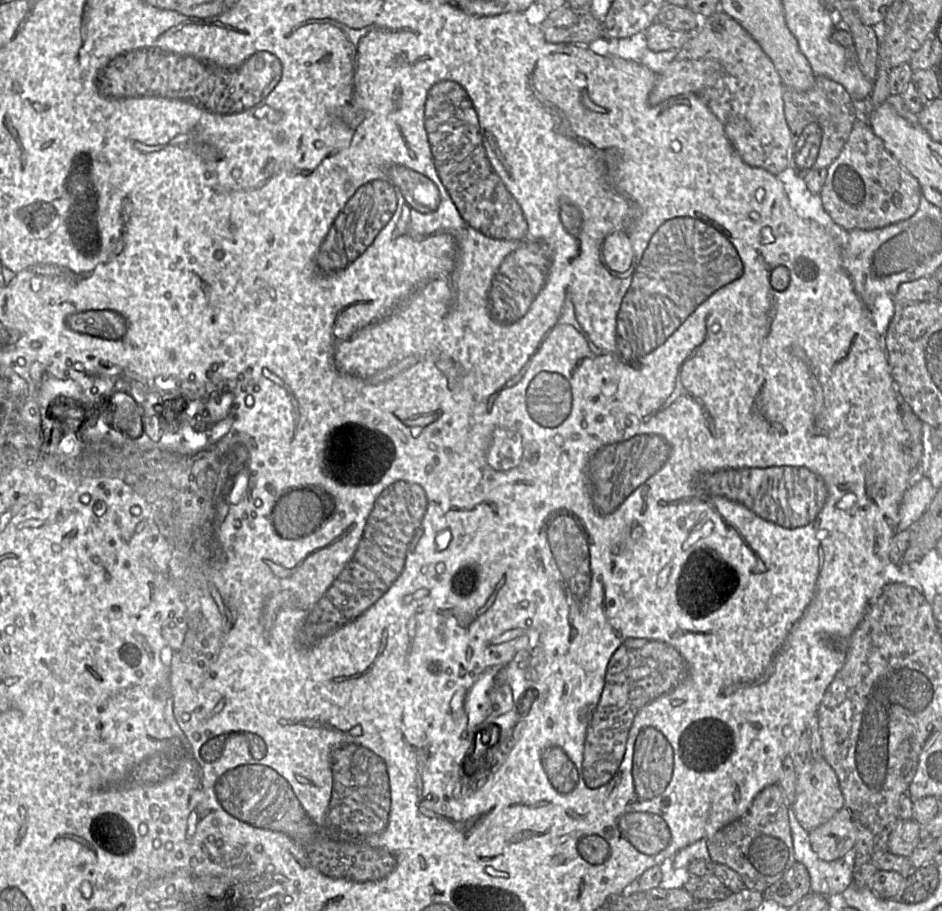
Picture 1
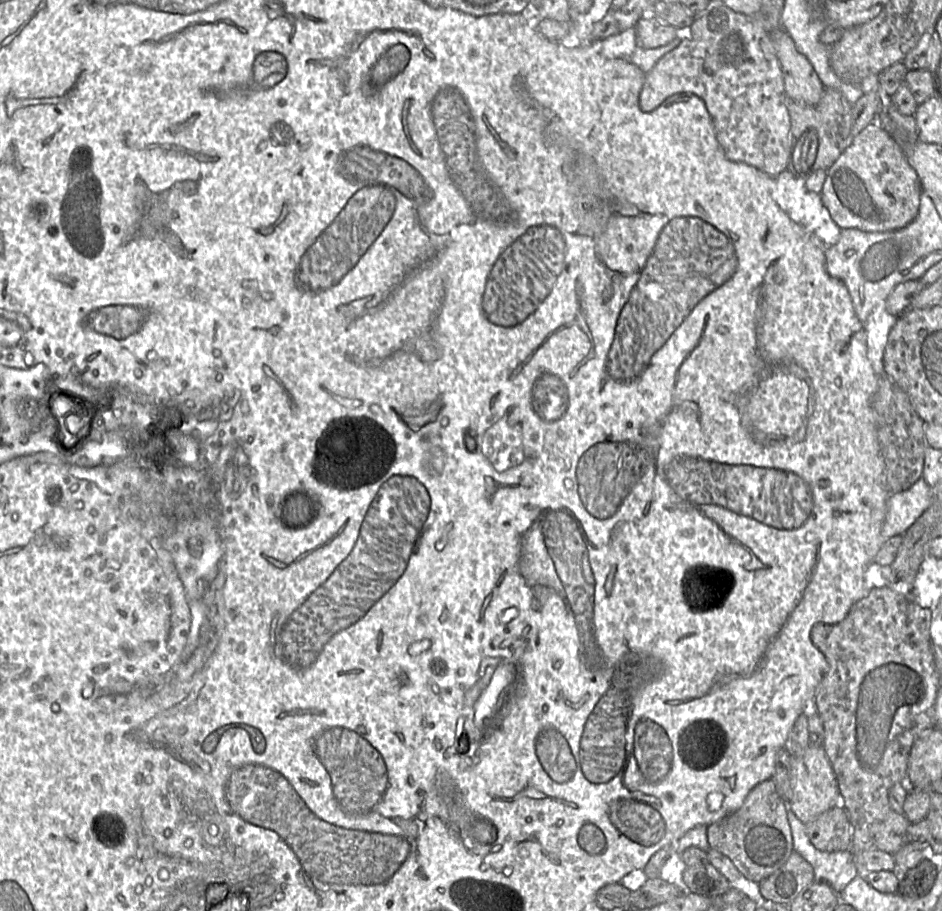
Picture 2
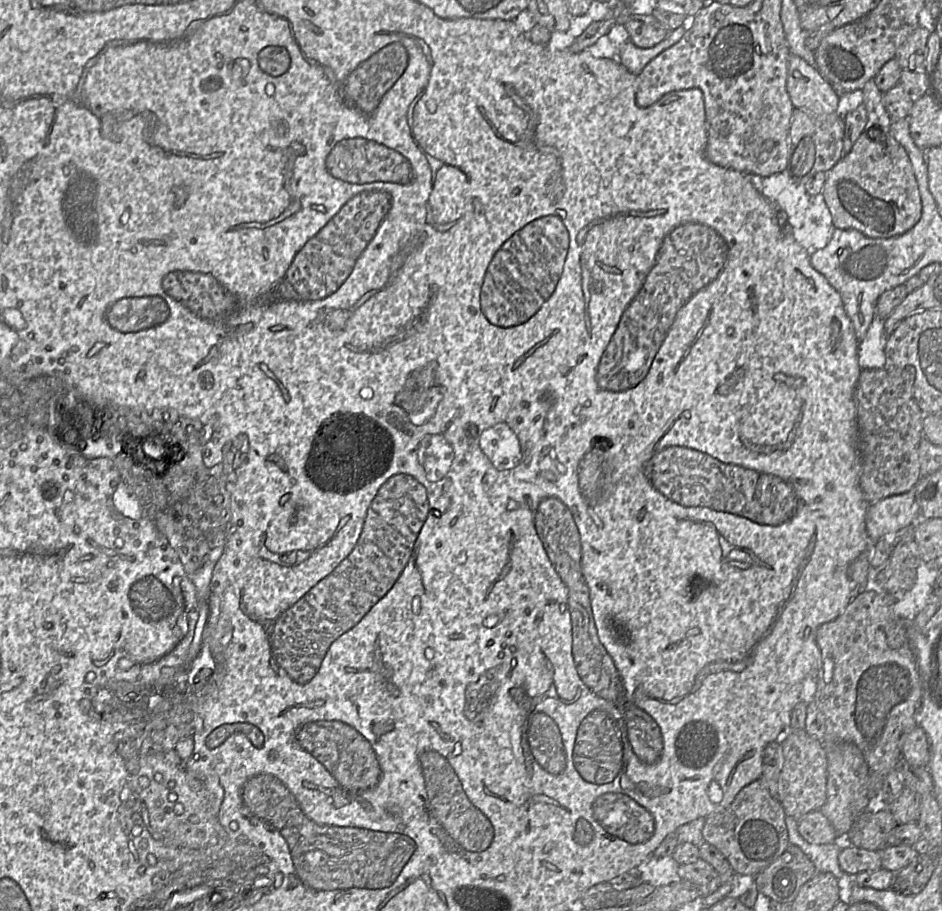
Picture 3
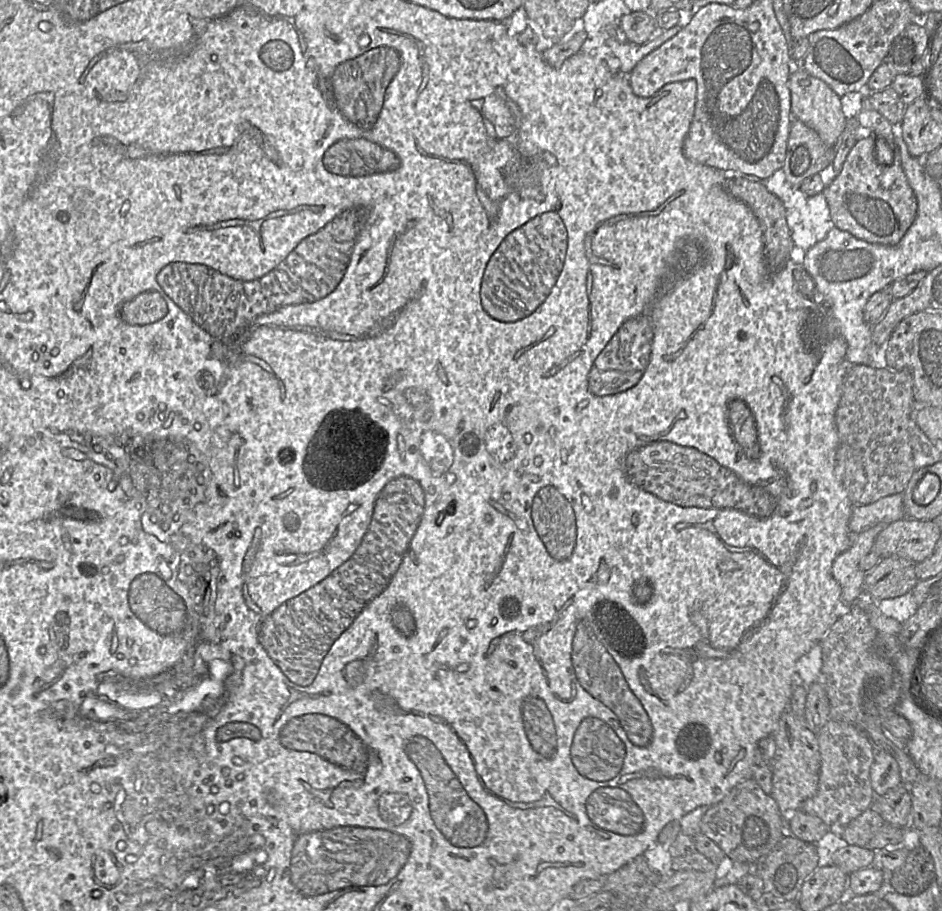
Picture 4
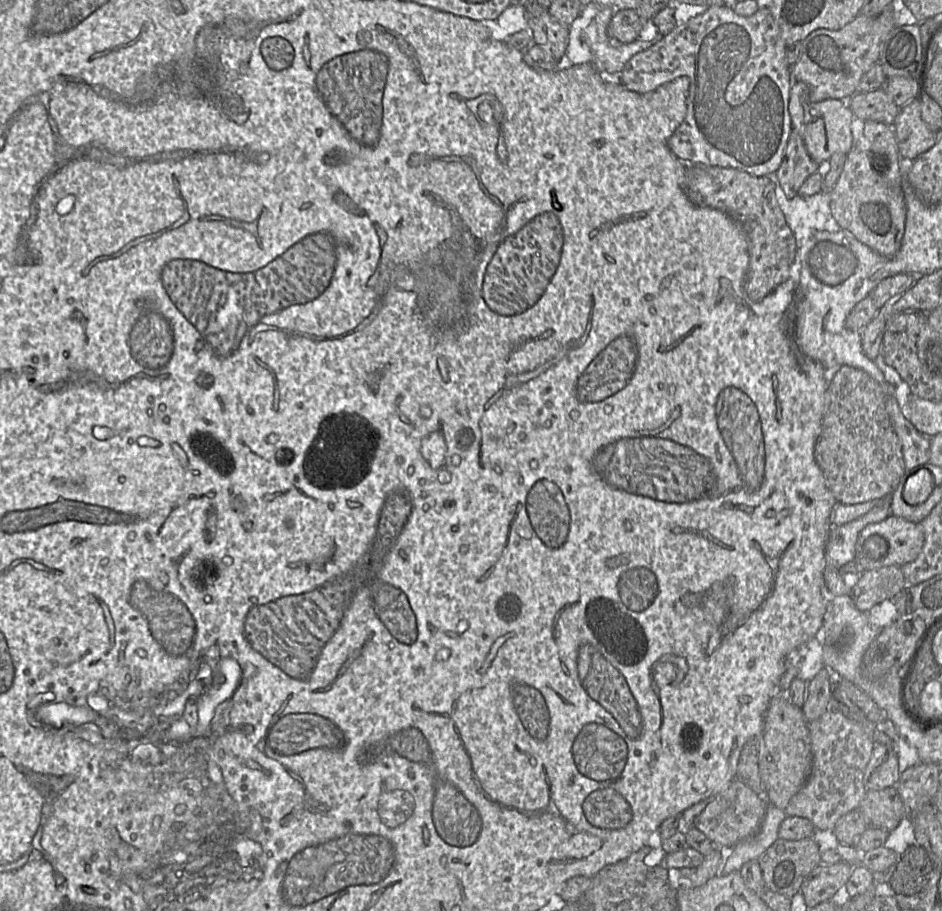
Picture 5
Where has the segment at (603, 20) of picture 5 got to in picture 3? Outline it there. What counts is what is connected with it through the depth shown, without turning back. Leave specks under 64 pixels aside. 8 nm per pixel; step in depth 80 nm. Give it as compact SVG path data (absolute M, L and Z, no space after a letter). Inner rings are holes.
M680 26L672 30L665 39L651 48L640 48L628 41L621 46L618 60L629 72L638 75L649 61L677 43L687 30Z

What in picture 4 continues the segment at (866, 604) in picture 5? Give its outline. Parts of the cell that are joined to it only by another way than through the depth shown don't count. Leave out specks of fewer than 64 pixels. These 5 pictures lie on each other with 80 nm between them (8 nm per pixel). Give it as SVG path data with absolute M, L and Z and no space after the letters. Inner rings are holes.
M890 556L865 572L863 591L874 600L895 598L910 592L918 582L914 562Z

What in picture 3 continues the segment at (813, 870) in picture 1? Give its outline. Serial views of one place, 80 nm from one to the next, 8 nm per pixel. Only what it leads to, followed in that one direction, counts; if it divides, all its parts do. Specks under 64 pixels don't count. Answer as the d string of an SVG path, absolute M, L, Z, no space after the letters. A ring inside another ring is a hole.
M792 816L785 817L790 844L799 847L814 863L816 873L829 872L838 880L838 887L847 891L854 884L853 877L844 872L838 862L840 851L852 846L847 836L838 836L833 843L816 845L807 842L798 831L798 820Z

